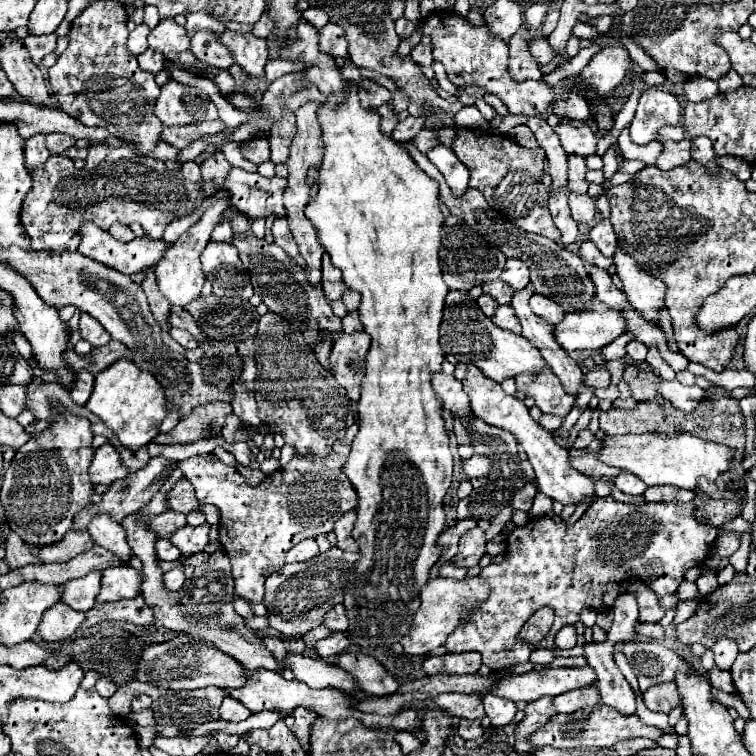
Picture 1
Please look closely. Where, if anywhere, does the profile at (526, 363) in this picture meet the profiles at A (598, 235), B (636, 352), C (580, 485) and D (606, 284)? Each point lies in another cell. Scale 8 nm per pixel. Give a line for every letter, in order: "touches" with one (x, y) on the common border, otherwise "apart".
A: apart
B: apart
C: touches (480, 371)
D: apart

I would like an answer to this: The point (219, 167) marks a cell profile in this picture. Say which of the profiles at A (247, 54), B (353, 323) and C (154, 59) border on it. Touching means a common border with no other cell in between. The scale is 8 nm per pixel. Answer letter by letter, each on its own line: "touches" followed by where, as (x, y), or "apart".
A: apart
B: apart
C: apart

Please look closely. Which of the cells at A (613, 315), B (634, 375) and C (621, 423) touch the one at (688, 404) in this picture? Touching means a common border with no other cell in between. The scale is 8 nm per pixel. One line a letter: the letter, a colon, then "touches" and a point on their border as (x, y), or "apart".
A: apart
B: touches (656, 387)
C: touches (680, 408)

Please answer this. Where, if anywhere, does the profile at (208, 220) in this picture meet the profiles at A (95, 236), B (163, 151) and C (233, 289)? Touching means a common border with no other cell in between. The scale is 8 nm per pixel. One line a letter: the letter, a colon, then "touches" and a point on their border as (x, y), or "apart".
A: touches (161, 257)
B: apart
C: touches (200, 261)

